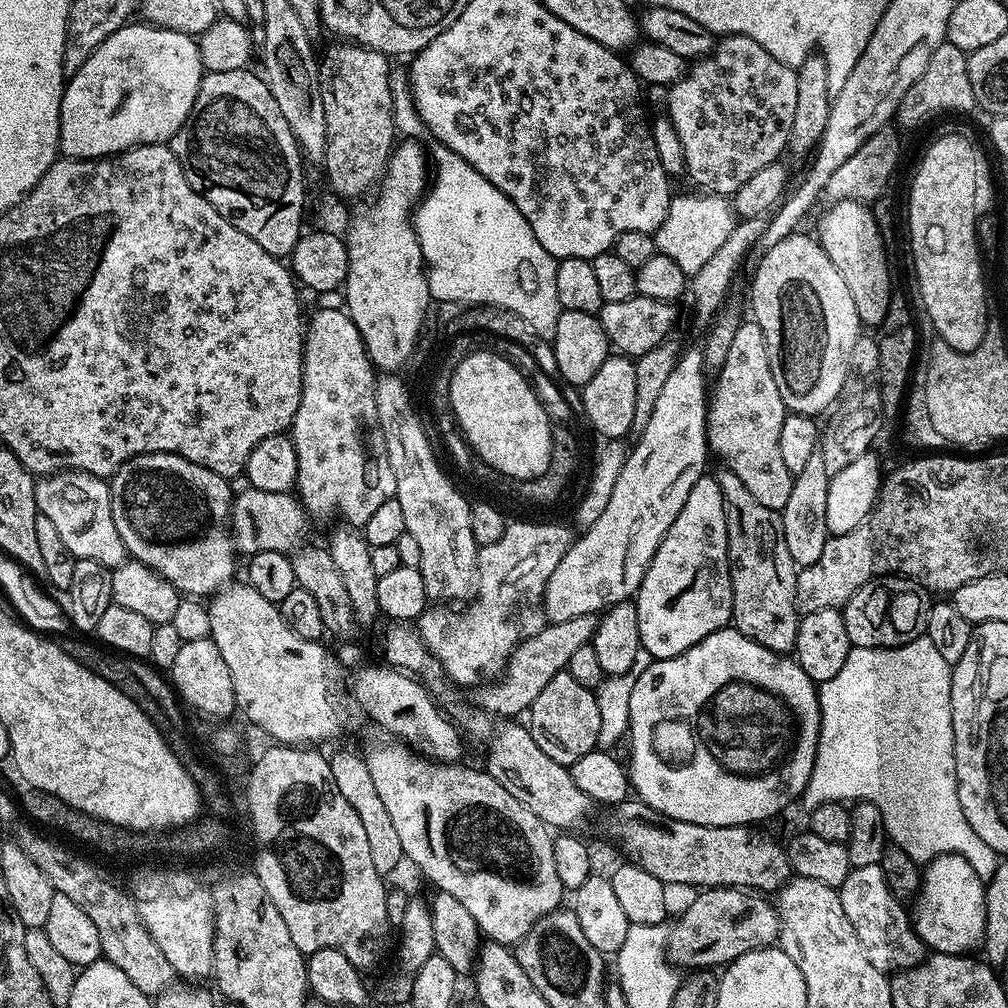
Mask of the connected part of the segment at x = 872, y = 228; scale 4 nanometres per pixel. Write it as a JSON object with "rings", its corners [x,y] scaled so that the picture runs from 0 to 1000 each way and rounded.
{"rings":[[[831,198],[824,203],[826,206],[813,218],[813,234],[812,241],[818,252],[827,260],[827,268],[835,272],[835,280],[839,280],[839,288],[843,288],[843,297],[847,300],[847,308],[851,308],[851,315],[854,322],[861,321],[876,322],[880,312],[887,305],[885,299],[885,270],[881,267],[881,254],[877,251],[879,236],[869,223],[868,213],[860,210],[858,203],[847,198]]]}

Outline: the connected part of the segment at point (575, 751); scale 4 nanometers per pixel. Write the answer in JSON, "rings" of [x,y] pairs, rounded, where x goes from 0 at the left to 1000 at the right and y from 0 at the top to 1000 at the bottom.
{"rings":[[[563,665],[550,669],[542,677],[538,688],[530,692],[527,702],[522,707],[524,727],[534,736],[534,744],[550,756],[566,760],[577,752],[577,748],[592,745],[593,724],[597,724],[597,708],[593,708],[591,687],[577,681],[570,673],[565,673]]]}

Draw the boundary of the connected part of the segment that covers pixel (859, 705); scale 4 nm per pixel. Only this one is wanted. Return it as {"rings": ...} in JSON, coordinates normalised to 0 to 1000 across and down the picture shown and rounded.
{"rings":[[[920,629],[907,633],[903,637],[893,639],[890,643],[846,643],[842,647],[839,657],[835,657],[835,665],[827,669],[818,679],[813,680],[813,691],[813,731],[810,741],[810,755],[808,764],[804,768],[804,776],[800,780],[796,791],[799,803],[805,804],[816,798],[832,798],[834,796],[860,796],[866,798],[875,808],[877,813],[876,824],[883,830],[884,836],[895,842],[903,851],[910,855],[928,853],[931,849],[953,849],[966,859],[966,867],[970,871],[979,874],[986,871],[986,863],[990,856],[990,850],[970,827],[966,827],[966,819],[958,815],[958,808],[954,808],[954,800],[950,796],[950,784],[948,783],[948,749],[946,748],[946,724],[944,723],[944,705],[942,704],[942,685],[944,684],[945,660],[931,649],[927,637],[923,637]]]}

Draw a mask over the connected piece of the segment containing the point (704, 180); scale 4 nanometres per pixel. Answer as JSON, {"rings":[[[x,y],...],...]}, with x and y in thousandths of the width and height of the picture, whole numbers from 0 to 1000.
{"rings":[[[718,36],[709,45],[705,56],[699,56],[682,68],[676,79],[662,88],[662,118],[667,120],[677,141],[679,166],[682,178],[691,183],[691,188],[707,194],[725,196],[730,189],[744,181],[752,169],[771,162],[782,145],[782,134],[791,108],[791,68],[772,62],[768,54],[756,50],[752,42],[742,36]]]}

